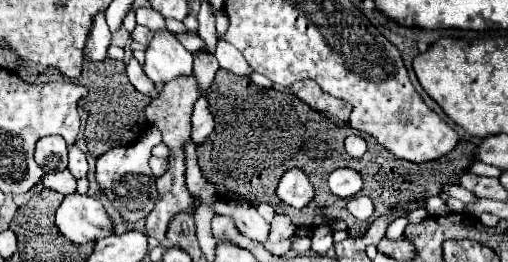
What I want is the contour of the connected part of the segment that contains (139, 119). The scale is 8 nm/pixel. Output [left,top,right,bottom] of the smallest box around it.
[76,59,148,159]

